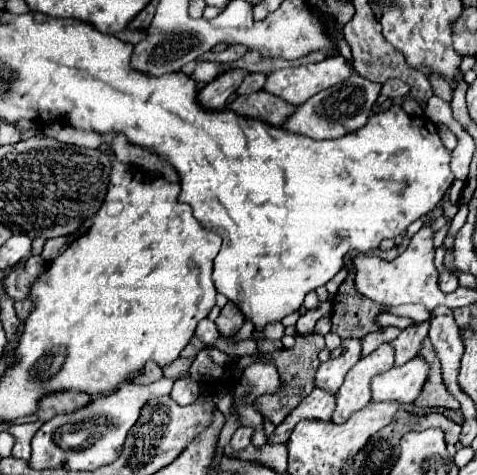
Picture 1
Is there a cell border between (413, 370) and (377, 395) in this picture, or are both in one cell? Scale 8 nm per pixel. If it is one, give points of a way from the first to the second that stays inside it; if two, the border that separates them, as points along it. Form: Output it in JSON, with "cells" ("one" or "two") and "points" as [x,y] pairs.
{"cells":"one","points":[[403,383]]}

